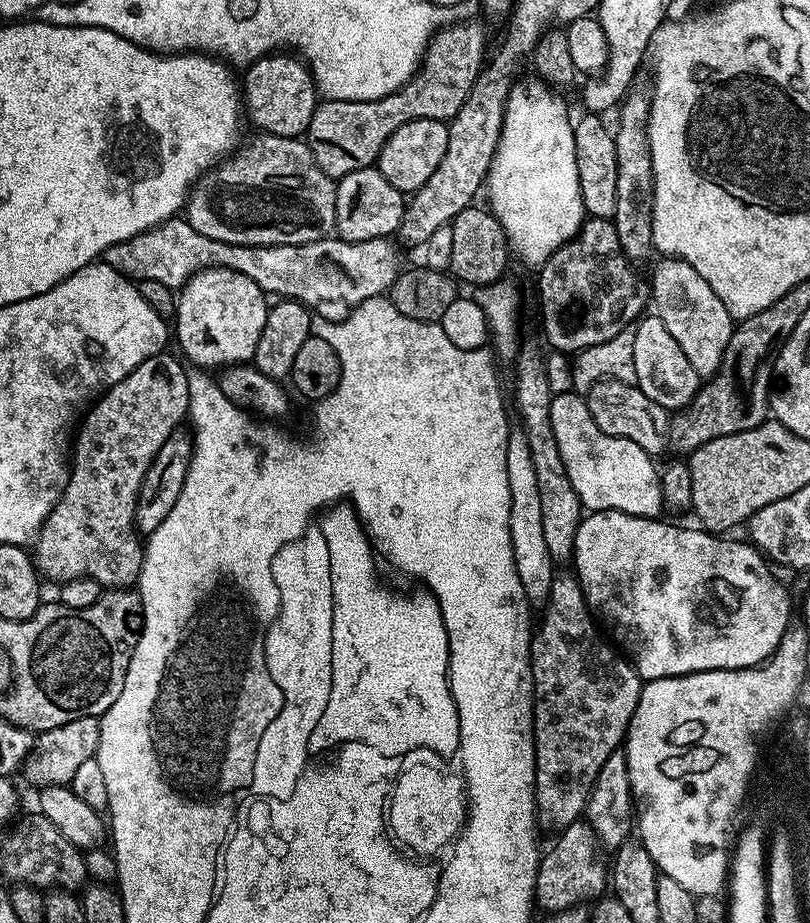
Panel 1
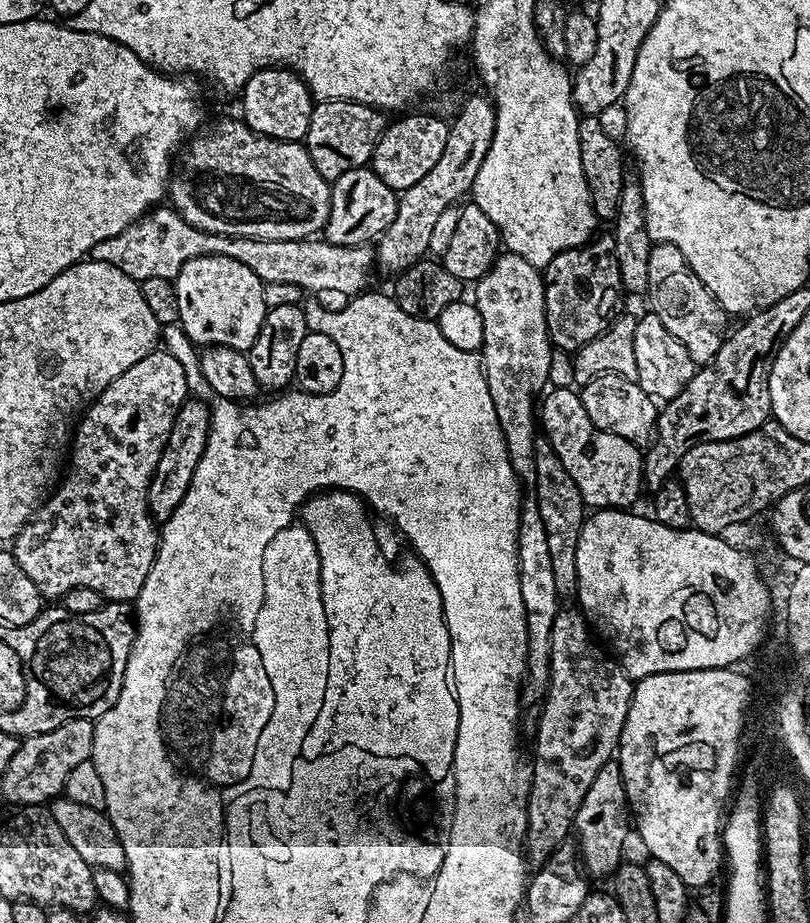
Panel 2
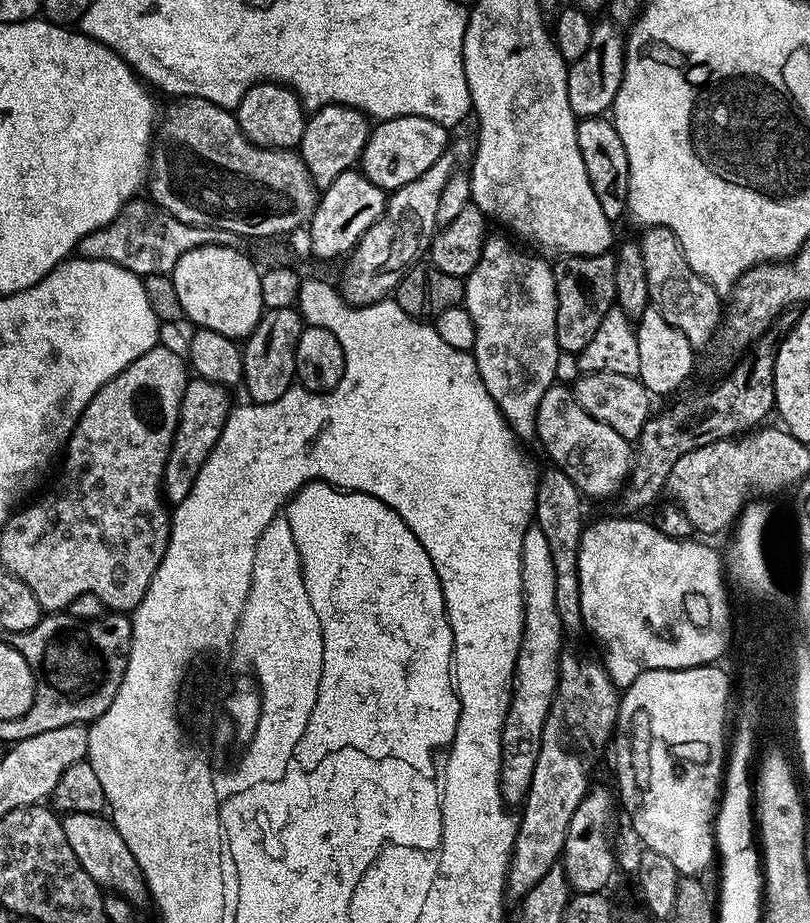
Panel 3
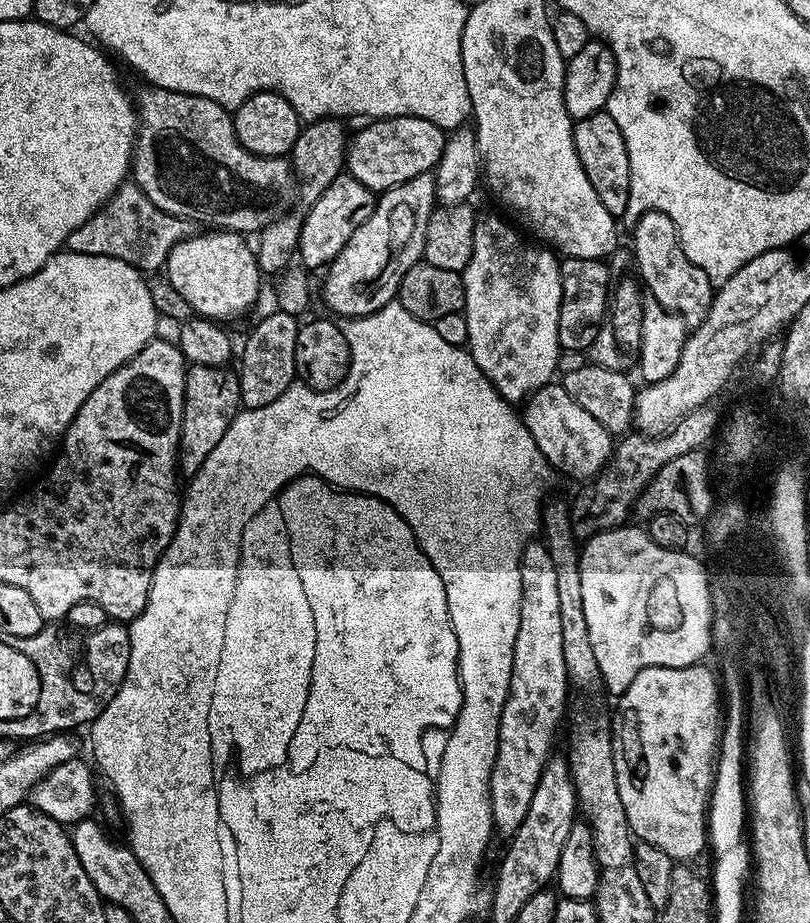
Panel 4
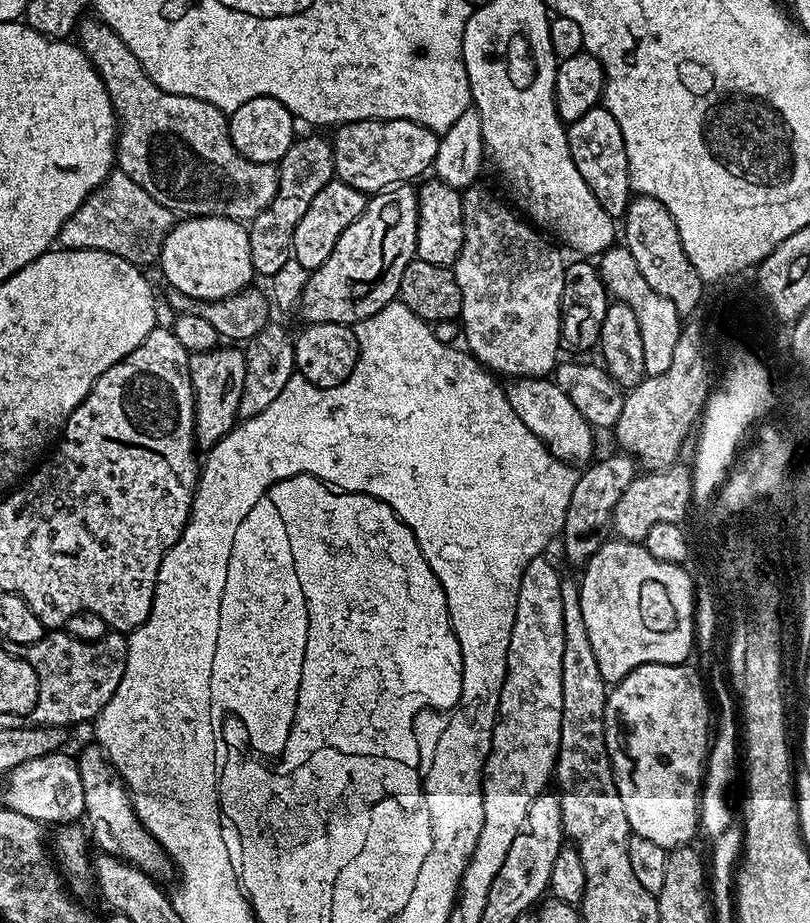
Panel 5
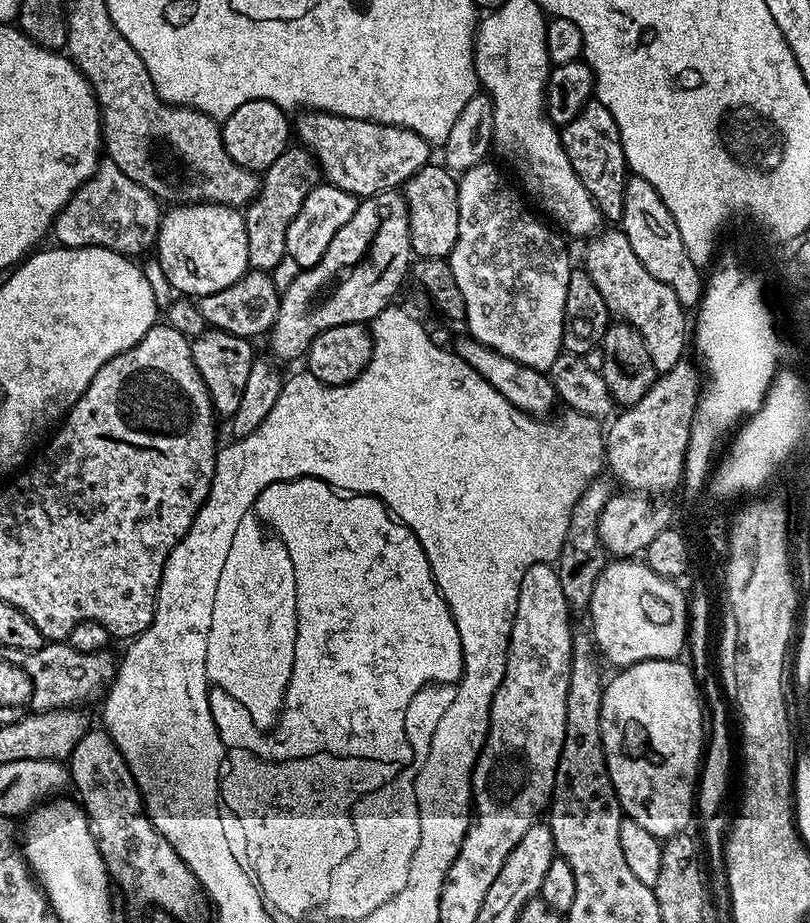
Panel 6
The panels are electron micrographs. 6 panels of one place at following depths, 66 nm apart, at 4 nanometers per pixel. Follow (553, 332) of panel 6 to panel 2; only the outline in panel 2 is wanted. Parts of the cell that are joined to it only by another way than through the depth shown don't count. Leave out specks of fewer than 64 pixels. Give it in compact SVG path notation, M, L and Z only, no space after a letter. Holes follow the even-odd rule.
M505 251L497 256L496 261L490 266L490 270L481 280L475 281L476 296L474 295L474 303L478 314L482 314L482 363L484 373L486 374L486 386L490 386L490 398L494 398L494 410L498 414L498 422L500 429L504 435L506 442L506 454L510 458L510 466L514 466L517 476L521 481L532 482L536 479L536 471L534 470L534 454L536 453L536 441L538 439L538 396L536 400L536 391L540 387L547 385L548 375L550 374L551 356L554 351L552 339L548 337L548 327L546 326L546 298L544 297L544 278L541 269L530 266L530 262L526 262L526 258L518 258L518 254Z

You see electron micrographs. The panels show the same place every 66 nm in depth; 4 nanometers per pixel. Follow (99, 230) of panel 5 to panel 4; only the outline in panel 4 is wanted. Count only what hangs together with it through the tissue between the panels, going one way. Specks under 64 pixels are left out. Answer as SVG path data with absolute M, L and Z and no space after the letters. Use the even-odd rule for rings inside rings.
M125 182L103 208L70 234L66 248L78 254L118 258L131 268L139 268L141 273L152 274L167 265L168 255L175 244L187 236L197 235L197 232L197 225L193 221L172 216L166 210L154 206L154 202L146 198L136 183Z

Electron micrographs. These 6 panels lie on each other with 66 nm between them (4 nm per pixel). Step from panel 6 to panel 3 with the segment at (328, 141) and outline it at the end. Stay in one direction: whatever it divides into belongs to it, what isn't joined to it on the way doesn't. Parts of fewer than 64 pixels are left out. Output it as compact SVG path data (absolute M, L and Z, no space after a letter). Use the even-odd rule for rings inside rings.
M399 116L381 120L368 133L368 141L360 155L359 171L363 172L374 186L385 190L395 190L414 182L418 174L426 174L438 158L450 146L449 129L438 122L421 116Z

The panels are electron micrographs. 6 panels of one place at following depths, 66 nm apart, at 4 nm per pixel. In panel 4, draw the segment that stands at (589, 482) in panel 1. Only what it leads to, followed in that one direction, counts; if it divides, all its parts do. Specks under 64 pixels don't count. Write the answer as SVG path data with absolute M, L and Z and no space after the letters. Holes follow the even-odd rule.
M550 382L540 388L528 397L523 408L524 425L528 427L538 450L542 450L557 473L565 472L572 480L587 482L597 476L612 457L613 436L606 426L602 426L602 422L598 422L598 418L590 418L590 414L586 414L586 410L582 410L582 406L578 406L570 394L566 394L563 383Z

